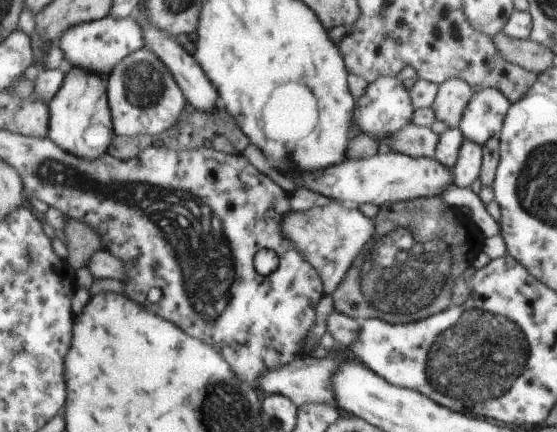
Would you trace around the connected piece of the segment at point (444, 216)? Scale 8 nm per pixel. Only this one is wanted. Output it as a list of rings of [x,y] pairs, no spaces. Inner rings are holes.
[[[439,196],[381,205],[380,211],[371,220],[375,224],[375,234],[353,262],[340,288],[333,294],[336,310],[360,322],[379,319],[401,325],[451,307],[450,296],[454,280],[463,272],[467,256],[477,254],[483,242],[483,236],[474,222],[458,208],[446,205]]]

